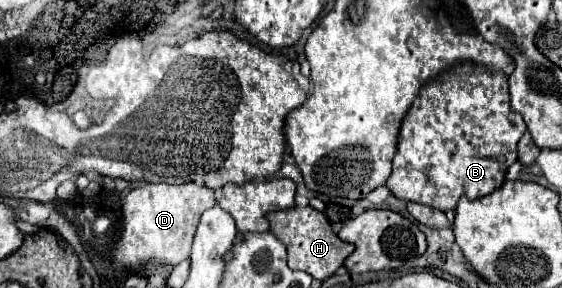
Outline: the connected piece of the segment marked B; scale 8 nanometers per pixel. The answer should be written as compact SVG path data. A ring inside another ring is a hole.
M461 60L437 74L431 84L421 86L419 96L401 122L393 174L387 180L391 194L447 212L457 206L461 196L477 200L501 188L507 168L517 160L517 142L527 130L521 114L511 110L507 76ZM427 88L433 88L433 94L439 90L437 102L425 100Z

